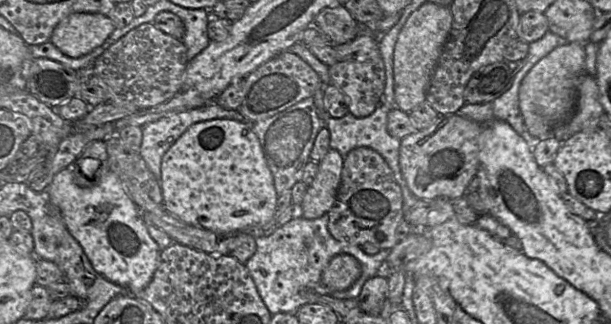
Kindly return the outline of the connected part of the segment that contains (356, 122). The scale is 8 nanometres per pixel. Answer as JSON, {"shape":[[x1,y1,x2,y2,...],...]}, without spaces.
{"shape":[[401,16,398,22,385,34,376,34,376,39,379,43,379,50,384,61,386,72,386,85,382,101,376,110,365,118,358,118,350,112,342,118,333,118,328,116,326,128,330,132,330,147,337,150,343,157,345,157,351,150,359,147,367,147,378,152,387,162,391,168,396,182,399,184,403,196,403,213,406,213,406,208,410,208,416,202,416,196,410,191,407,183,403,177,400,167,400,146,401,140,393,137,387,130,388,113,394,107,395,91,394,91,394,73,393,73,393,56,394,49,398,36,407,22,408,18]]}

